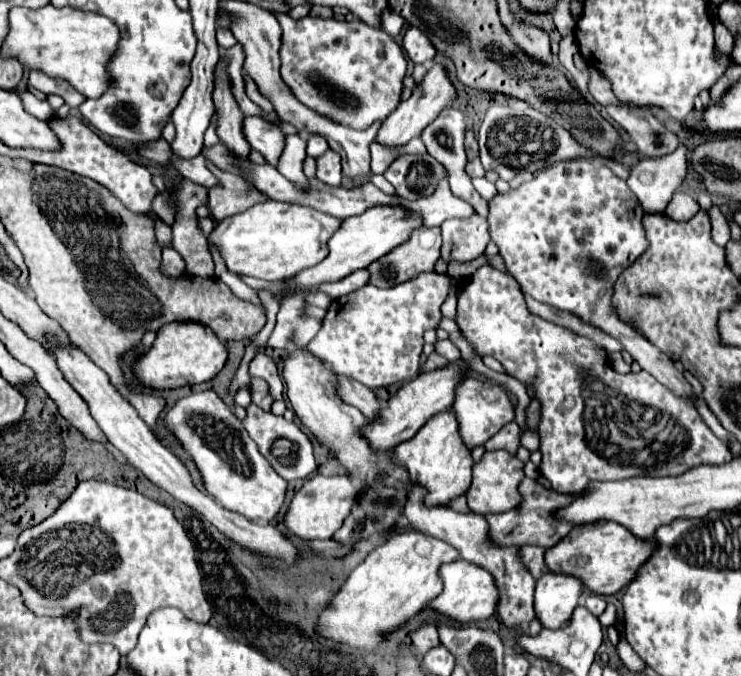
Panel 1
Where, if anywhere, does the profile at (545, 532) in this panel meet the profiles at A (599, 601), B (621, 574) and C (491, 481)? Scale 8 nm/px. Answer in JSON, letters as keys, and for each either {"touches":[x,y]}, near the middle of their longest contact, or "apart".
{"A":"apart","B":{"touches":[562,538]},"C":{"touches":[513,507]}}

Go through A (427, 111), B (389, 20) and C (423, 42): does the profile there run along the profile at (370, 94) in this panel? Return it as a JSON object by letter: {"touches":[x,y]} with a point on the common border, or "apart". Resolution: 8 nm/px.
{"A":{"touches":[393,111]},"B":{"touches":[387,33]},"C":{"touches":[403,50]}}

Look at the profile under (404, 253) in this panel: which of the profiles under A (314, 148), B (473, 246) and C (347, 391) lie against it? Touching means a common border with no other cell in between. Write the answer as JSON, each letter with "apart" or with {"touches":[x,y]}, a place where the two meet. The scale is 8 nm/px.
{"A":"apart","B":{"touches":[441,241]},"C":"apart"}

